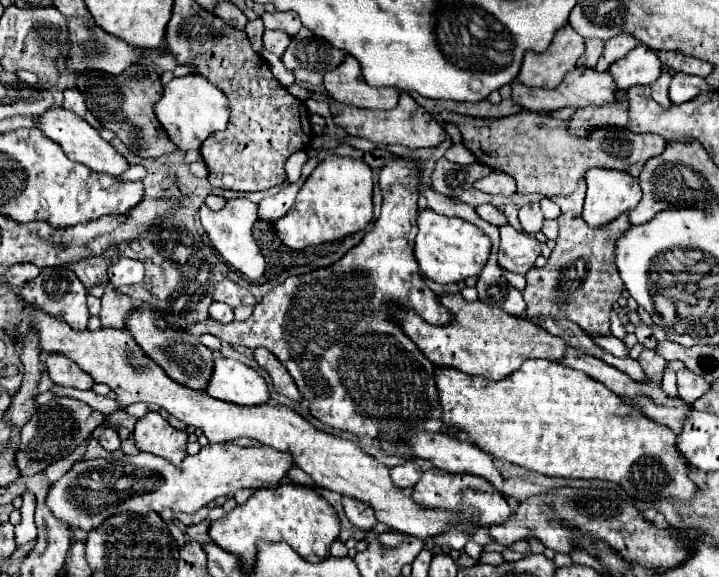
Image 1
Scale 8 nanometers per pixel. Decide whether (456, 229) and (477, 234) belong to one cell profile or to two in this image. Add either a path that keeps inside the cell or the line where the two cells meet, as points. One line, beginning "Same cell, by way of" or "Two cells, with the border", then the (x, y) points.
Same cell, by way of (461, 239)

